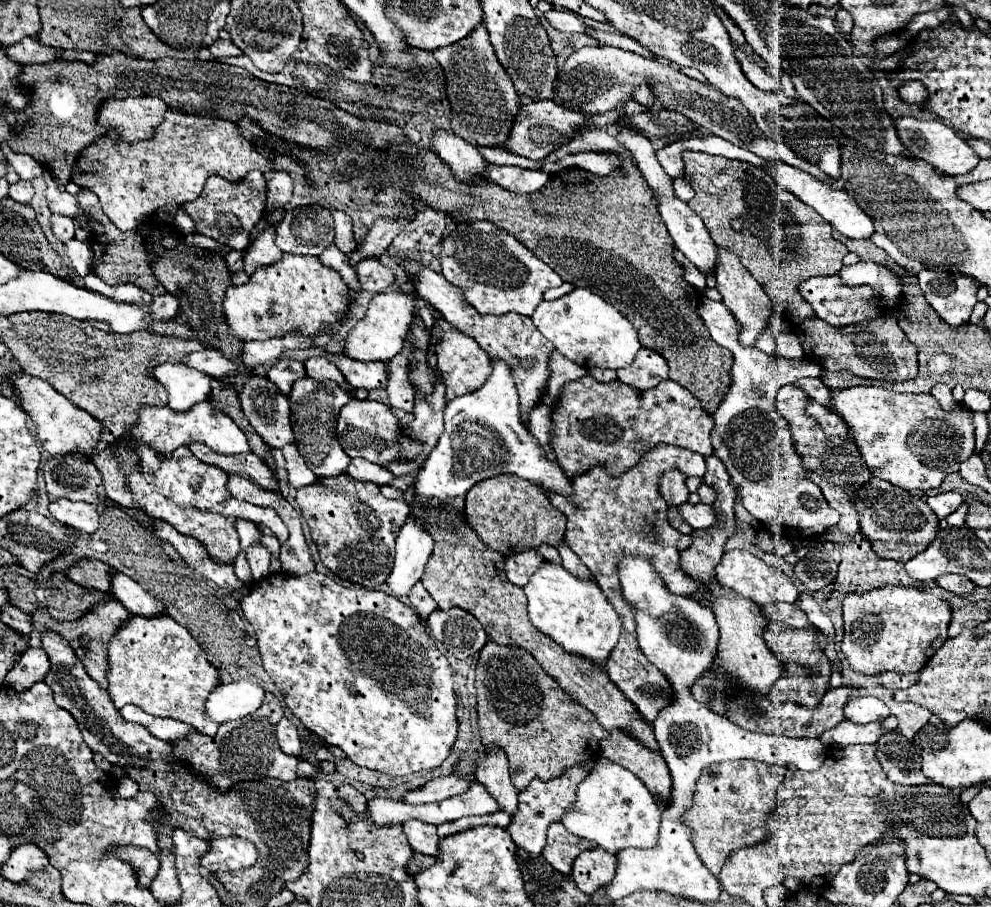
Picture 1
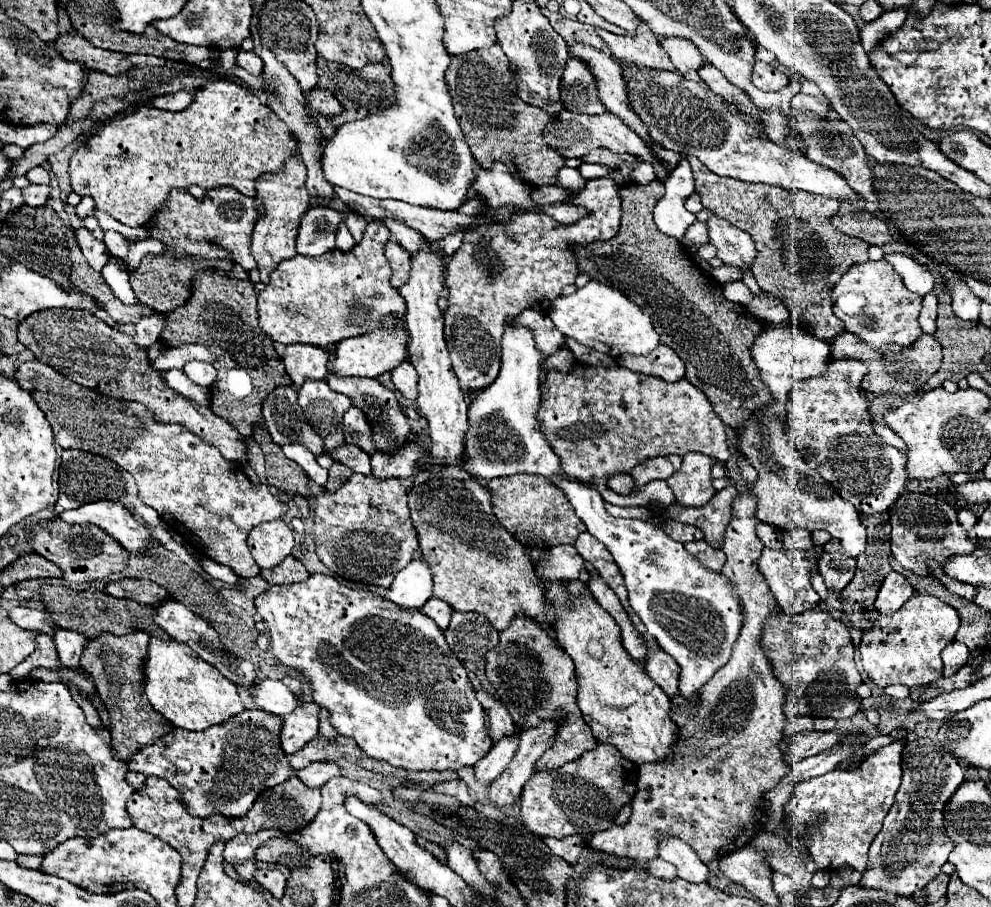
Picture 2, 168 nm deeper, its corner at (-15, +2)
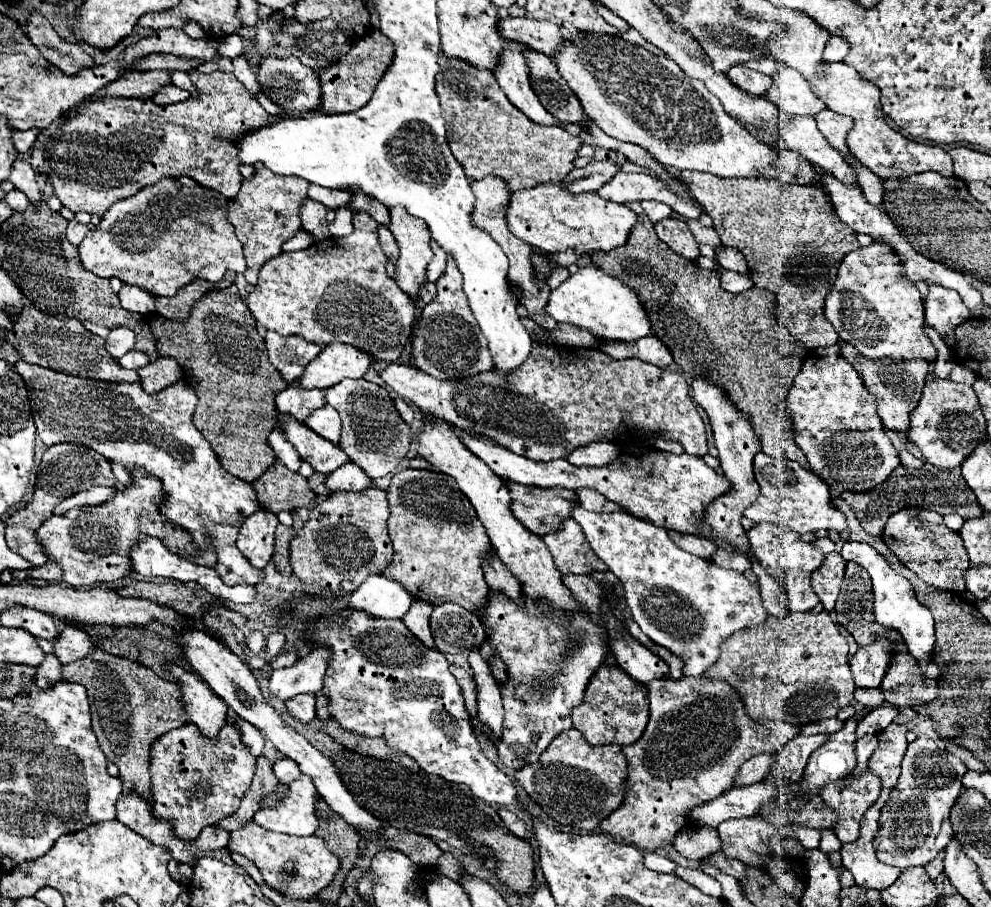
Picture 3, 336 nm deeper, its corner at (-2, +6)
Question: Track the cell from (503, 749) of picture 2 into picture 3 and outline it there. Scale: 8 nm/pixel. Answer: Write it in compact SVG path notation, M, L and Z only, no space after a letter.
M479 651L469 653L469 663L475 671L477 681L477 705L479 705L479 721L483 725L483 731L489 735L489 739L499 741L503 731L503 703L501 703L501 691L495 679L491 677L489 665L481 659Z

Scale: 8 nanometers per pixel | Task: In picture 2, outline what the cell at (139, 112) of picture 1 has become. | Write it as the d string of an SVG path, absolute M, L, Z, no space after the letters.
M176 91L176 93L168 93L168 95L156 97L154 107L166 109L166 111L184 111L192 101L194 101L194 95L192 93Z

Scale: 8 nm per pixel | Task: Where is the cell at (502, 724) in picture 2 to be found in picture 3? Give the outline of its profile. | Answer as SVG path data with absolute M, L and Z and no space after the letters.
M451 665L449 671L455 675L459 687L461 687L461 693L465 697L465 705L467 705L467 711L471 715L477 715L477 705L475 705L475 679L459 665Z

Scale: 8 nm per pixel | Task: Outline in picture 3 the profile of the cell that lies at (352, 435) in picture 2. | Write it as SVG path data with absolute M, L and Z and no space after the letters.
M325 405L325 407L317 409L315 413L311 413L305 419L305 425L311 427L321 437L325 437L327 441L339 445L339 437L341 437L341 417L339 417L339 413L335 409L331 409L331 405Z

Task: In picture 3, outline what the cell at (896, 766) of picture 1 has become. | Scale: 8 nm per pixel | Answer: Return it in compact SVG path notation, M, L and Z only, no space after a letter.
M917 737L909 743L901 761L901 775L889 795L887 805L879 817L879 835L875 837L875 851L879 861L901 871L909 867L927 865L939 851L947 847L953 837L949 825L949 811L961 793L961 779L967 767L953 757L945 747L939 747L929 737Z

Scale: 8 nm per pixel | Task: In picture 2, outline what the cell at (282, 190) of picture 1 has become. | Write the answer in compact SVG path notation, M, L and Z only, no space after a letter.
M292 155L284 161L282 169L274 173L264 173L260 179L256 179L256 209L262 211L262 215L256 221L254 233L252 233L252 255L258 263L260 279L264 285L268 285L270 273L280 265L280 261L290 259L296 255L296 233L300 225L300 217L310 207L308 191L304 189L306 183L306 167L298 155Z

